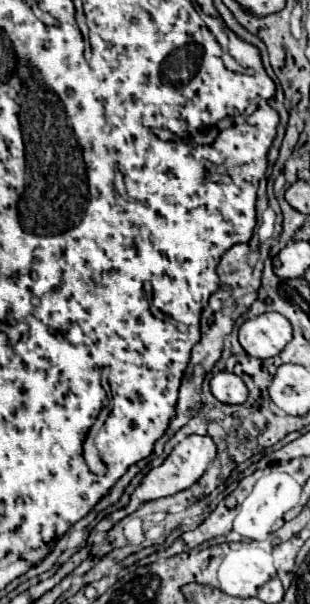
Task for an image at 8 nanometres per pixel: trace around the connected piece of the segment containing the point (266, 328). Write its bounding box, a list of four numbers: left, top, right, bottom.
[240,312,292,358]

